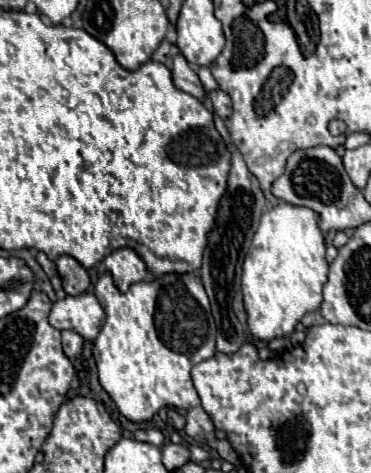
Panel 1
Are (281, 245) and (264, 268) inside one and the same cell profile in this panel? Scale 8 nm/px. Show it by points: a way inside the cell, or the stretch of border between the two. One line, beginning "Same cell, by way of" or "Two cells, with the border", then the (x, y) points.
Same cell, by way of (272, 256)

